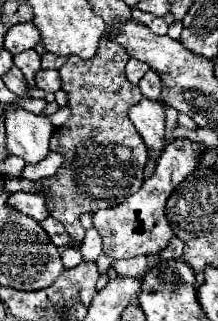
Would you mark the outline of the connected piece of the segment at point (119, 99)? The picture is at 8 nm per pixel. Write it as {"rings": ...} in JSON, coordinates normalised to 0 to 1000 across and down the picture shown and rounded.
{"rings":[[[472,115],[445,171],[417,190],[317,178],[317,196],[271,215],[289,277],[317,296],[326,364],[289,396],[252,402],[234,427],[234,470],[280,477],[298,502],[252,545],[206,551],[179,570],[234,595],[243,614],[216,620],[225,664],[280,688],[339,766],[376,760],[394,726],[362,688],[372,664],[436,664],[454,651],[528,645],[656,576],[674,458],[583,364],[583,333],[610,315],[638,315],[647,283],[628,265],[610,271],[601,252],[583,252],[583,190],[592,171],[573,153]]]}

